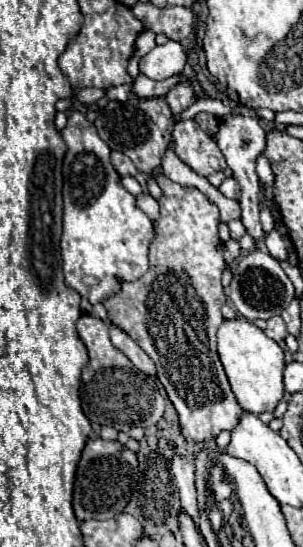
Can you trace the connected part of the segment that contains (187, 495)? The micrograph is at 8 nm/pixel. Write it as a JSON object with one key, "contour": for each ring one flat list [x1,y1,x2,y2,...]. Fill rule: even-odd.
{"contour":[[173,457,171,461,173,479,177,483,181,495,181,509,189,515,199,527,199,505,197,505,197,489,195,489,195,467,183,457]]}

